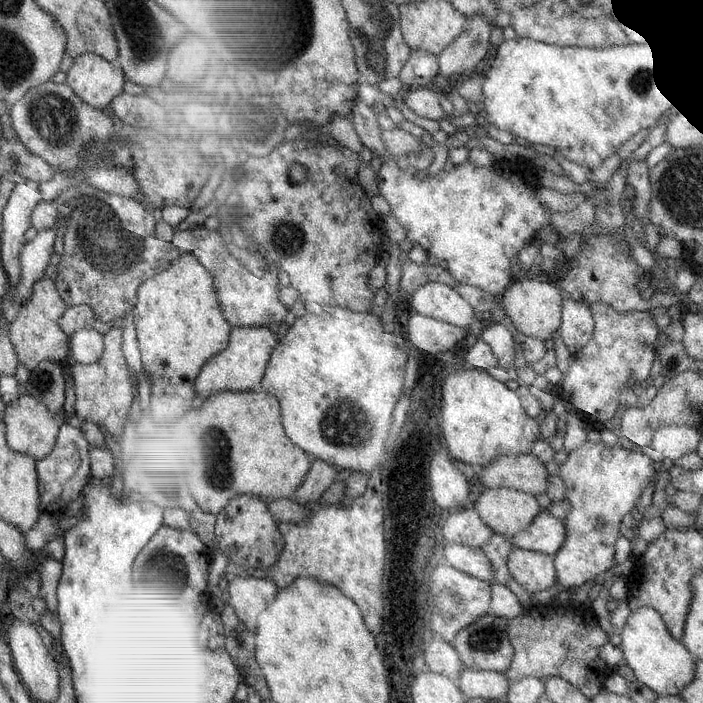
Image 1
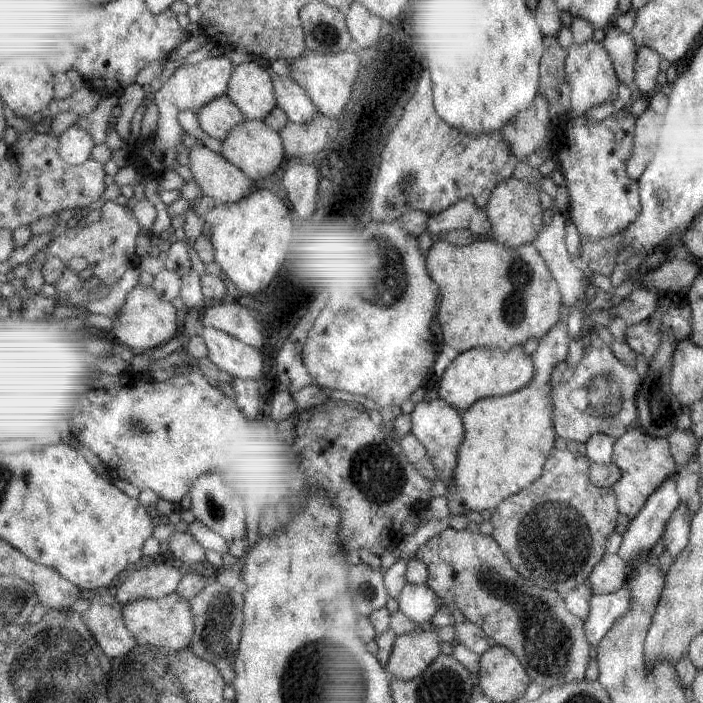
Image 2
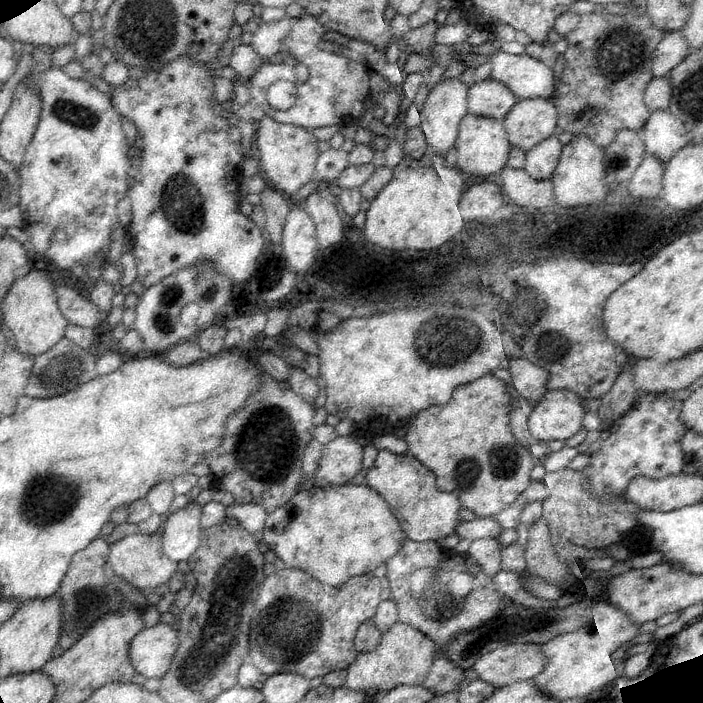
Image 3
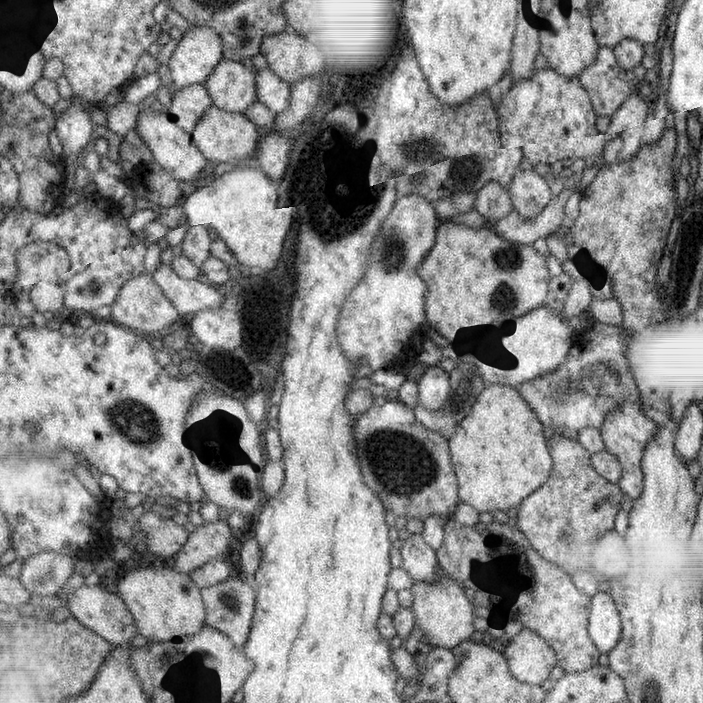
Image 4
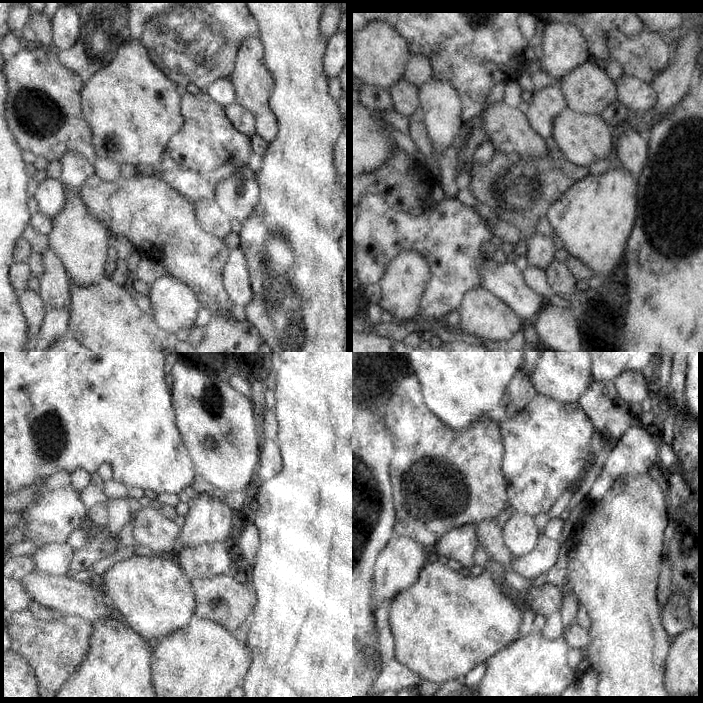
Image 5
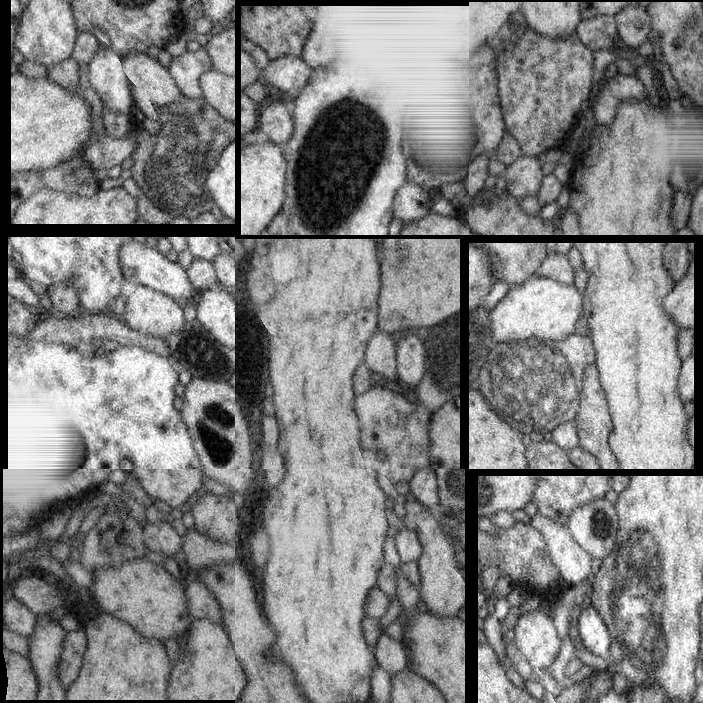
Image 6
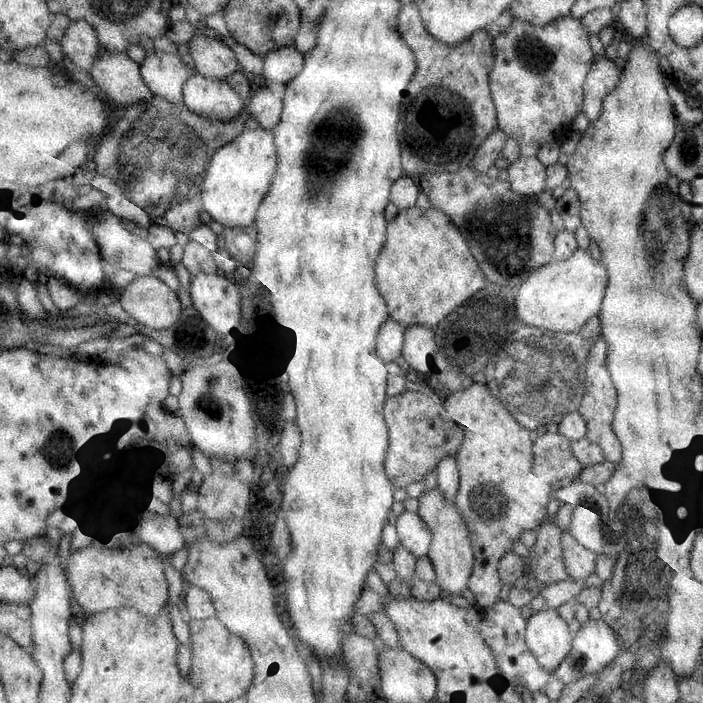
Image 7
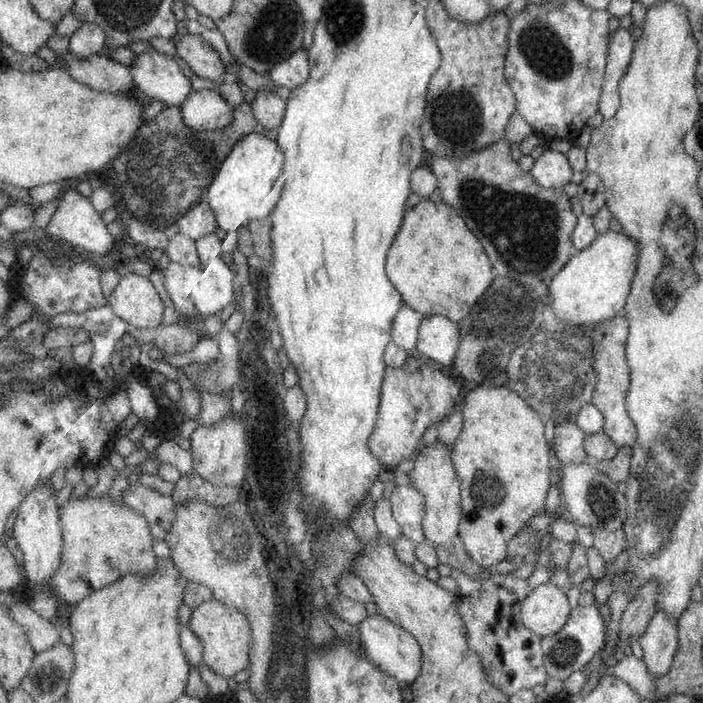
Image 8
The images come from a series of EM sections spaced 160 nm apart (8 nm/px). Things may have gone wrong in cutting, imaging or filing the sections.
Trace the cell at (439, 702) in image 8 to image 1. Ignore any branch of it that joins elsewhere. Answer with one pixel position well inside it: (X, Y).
(85, 18)

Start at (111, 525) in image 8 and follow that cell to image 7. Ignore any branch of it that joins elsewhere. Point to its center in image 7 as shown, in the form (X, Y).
(102, 580)

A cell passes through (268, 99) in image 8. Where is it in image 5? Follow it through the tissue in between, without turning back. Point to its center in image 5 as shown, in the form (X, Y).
(633, 148)

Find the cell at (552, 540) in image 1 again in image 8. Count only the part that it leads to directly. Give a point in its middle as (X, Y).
(159, 76)

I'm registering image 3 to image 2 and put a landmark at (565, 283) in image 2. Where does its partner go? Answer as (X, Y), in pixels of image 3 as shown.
(517, 517)

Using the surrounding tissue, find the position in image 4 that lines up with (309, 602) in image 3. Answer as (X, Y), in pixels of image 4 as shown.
(551, 504)

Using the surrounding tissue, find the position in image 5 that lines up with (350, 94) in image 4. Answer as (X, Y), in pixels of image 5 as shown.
(354, 435)

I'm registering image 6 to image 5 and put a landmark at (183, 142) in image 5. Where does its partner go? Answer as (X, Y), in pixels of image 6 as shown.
(542, 488)

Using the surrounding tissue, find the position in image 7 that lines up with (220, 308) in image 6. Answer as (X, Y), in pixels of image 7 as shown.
(216, 303)

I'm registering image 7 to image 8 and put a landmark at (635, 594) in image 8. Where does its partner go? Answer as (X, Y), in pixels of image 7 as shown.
(640, 609)

